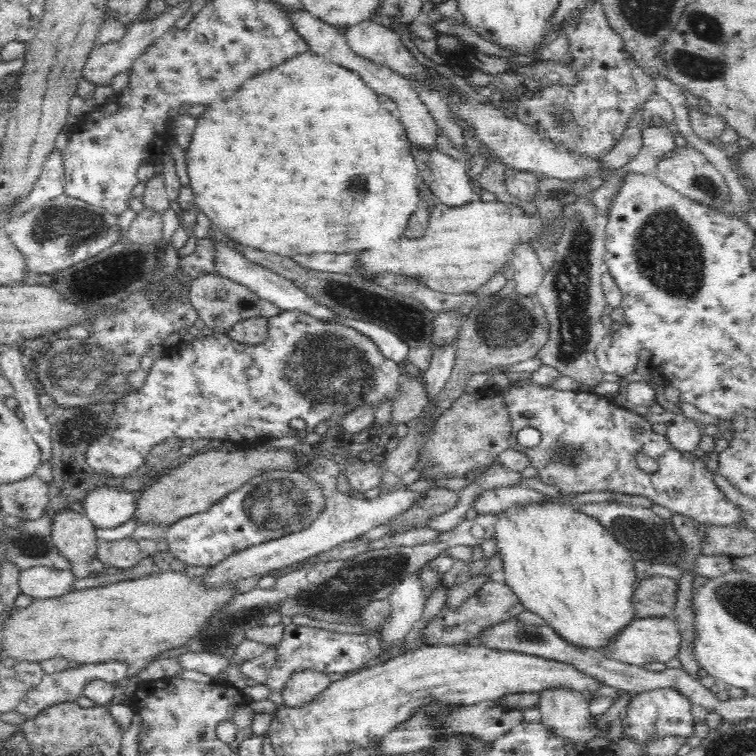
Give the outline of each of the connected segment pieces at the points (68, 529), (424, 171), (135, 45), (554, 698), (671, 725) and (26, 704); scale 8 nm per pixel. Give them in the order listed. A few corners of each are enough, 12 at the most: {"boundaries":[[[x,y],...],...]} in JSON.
{"boundaries":[[[56,511],[53,540],[76,579],[95,576],[97,527],[81,511]],[[415,150],[419,176],[450,208],[476,199],[467,163]],[[189,5],[152,22],[137,20],[120,40],[97,45],[82,79],[110,89]],[[564,685],[536,693],[541,722],[582,744],[596,736],[587,693]],[[672,686],[635,694],[624,738],[687,738],[690,697]],[[120,662],[80,664],[42,680],[16,710],[32,718],[45,706],[81,696],[92,679],[119,682]]]}

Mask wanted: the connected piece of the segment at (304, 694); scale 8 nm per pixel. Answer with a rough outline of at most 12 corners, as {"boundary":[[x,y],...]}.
{"boundary":[[295,670],[280,691],[284,704],[302,706],[330,686],[326,673]]}

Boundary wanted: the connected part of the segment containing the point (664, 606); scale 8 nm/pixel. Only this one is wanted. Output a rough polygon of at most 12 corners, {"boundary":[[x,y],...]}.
{"boundary":[[642,575],[639,618],[673,615],[678,579]]}

